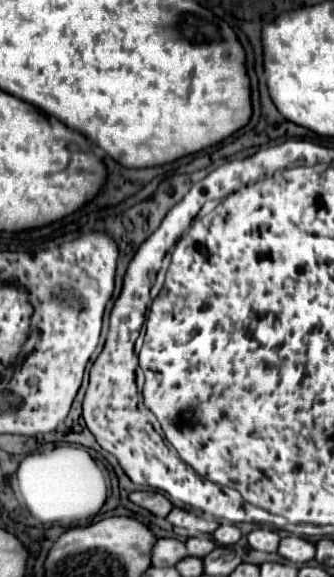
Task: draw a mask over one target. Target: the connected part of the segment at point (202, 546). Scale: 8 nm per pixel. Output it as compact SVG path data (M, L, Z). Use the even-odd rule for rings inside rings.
M202 537L202 539L186 539L184 545L186 545L188 555L192 555L192 557L204 557L214 549L212 539L206 539L206 537Z

